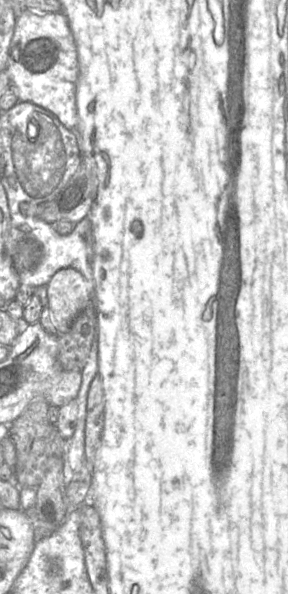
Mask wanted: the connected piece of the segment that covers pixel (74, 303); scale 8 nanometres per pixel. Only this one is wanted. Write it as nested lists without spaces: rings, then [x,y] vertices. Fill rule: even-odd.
[[[72,267],[58,270],[47,284],[47,306],[58,334],[66,333],[90,299],[87,283]]]

